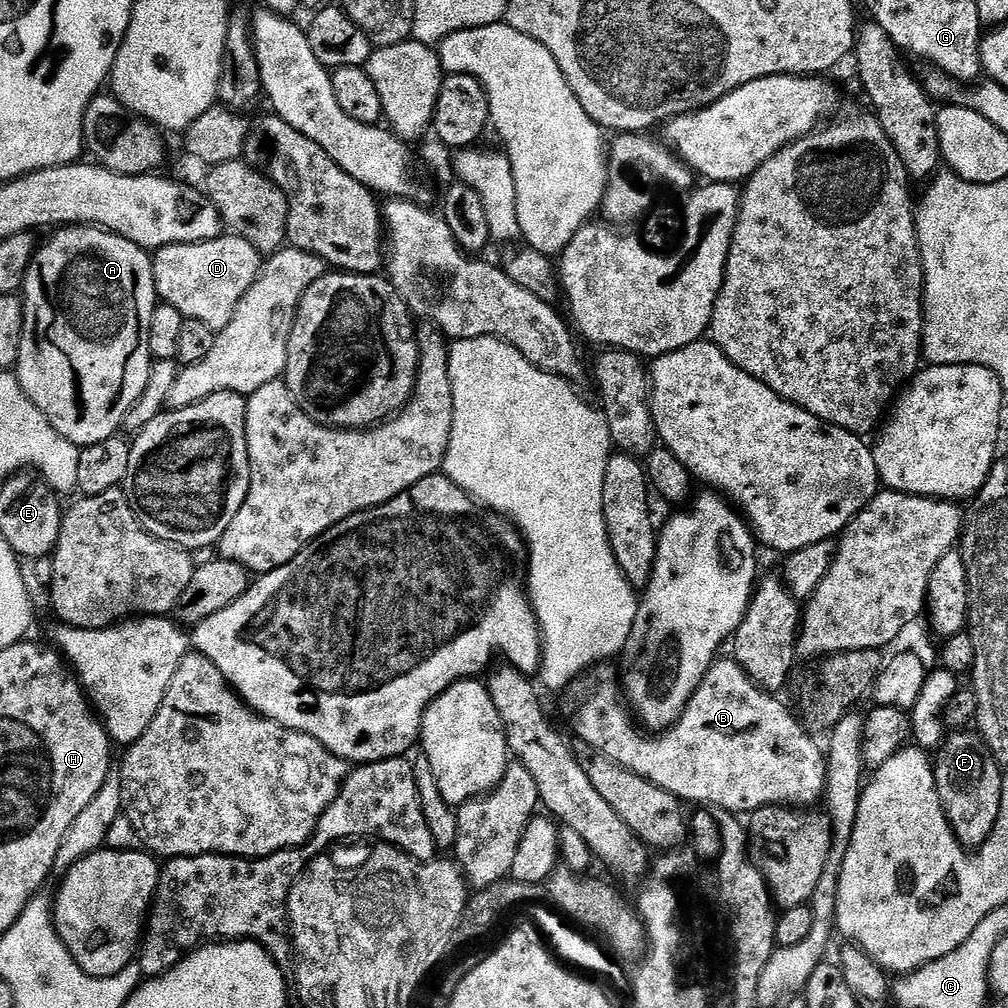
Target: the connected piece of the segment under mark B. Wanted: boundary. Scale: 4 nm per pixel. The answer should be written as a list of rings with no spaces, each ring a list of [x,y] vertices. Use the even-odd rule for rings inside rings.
[[[727,658],[717,659],[709,668],[704,676],[704,681],[698,686],[698,690],[690,698],[690,702],[684,707],[684,712],[680,715],[680,719],[672,725],[671,728],[659,733],[649,734],[647,731],[641,730],[638,727],[637,721],[634,719],[633,713],[630,711],[629,705],[626,703],[626,697],[622,691],[621,681],[618,679],[618,672],[611,667],[611,663],[605,662],[596,665],[595,668],[589,668],[584,675],[579,676],[573,684],[568,685],[563,689],[562,696],[564,701],[561,702],[560,708],[564,711],[564,716],[568,719],[568,724],[573,728],[575,739],[585,740],[594,748],[594,750],[608,759],[621,764],[626,770],[632,771],[634,774],[640,775],[644,779],[657,784],[662,790],[672,793],[677,799],[683,802],[693,800],[696,804],[713,804],[713,809],[731,812],[733,814],[751,814],[757,812],[759,808],[771,808],[773,806],[812,806],[816,799],[825,795],[824,787],[826,786],[826,774],[828,773],[828,762],[825,753],[815,744],[813,733],[809,732],[807,728],[801,723],[799,719],[787,708],[786,705],[780,701],[771,692],[763,692],[757,684],[748,678],[748,675],[741,670],[735,662],[735,659]]]

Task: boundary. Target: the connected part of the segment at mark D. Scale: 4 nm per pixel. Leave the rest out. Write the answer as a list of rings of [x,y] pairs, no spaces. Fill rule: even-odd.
[[[231,234],[193,244],[171,244],[155,249],[152,256],[157,297],[174,306],[185,320],[206,322],[215,333],[221,332],[230,322],[246,290],[260,277],[261,267],[262,253],[242,237]]]

